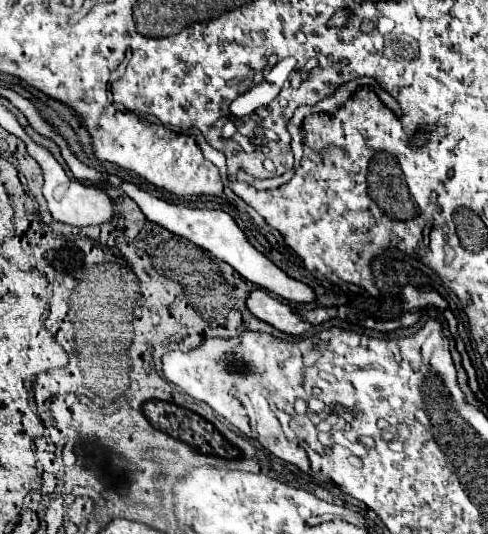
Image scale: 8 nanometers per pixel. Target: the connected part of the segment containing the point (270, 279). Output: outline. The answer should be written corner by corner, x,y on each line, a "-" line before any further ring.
122,183
122,191
136,201
136,205
140,207
140,211
146,215
148,221
152,223
158,223
162,225
164,229
172,231
174,235
178,237
184,237
188,241
192,241
194,245
210,251
214,257
226,261
228,265
232,265
242,277
246,277
248,281
252,281
254,285
262,287
262,289
268,289
288,301
296,301
296,303
310,303
314,301
314,291
312,287
288,277
280,267
276,267
268,257
264,257
258,249
254,249
250,245
250,241
246,239
244,231
236,225
234,217
230,217
228,213
224,213
222,209
208,209
208,207
202,207
202,209
192,209
192,207
184,207
184,205
176,205
176,203
168,203
164,199
158,199
146,191
142,191
140,187
136,185
128,185
128,183

